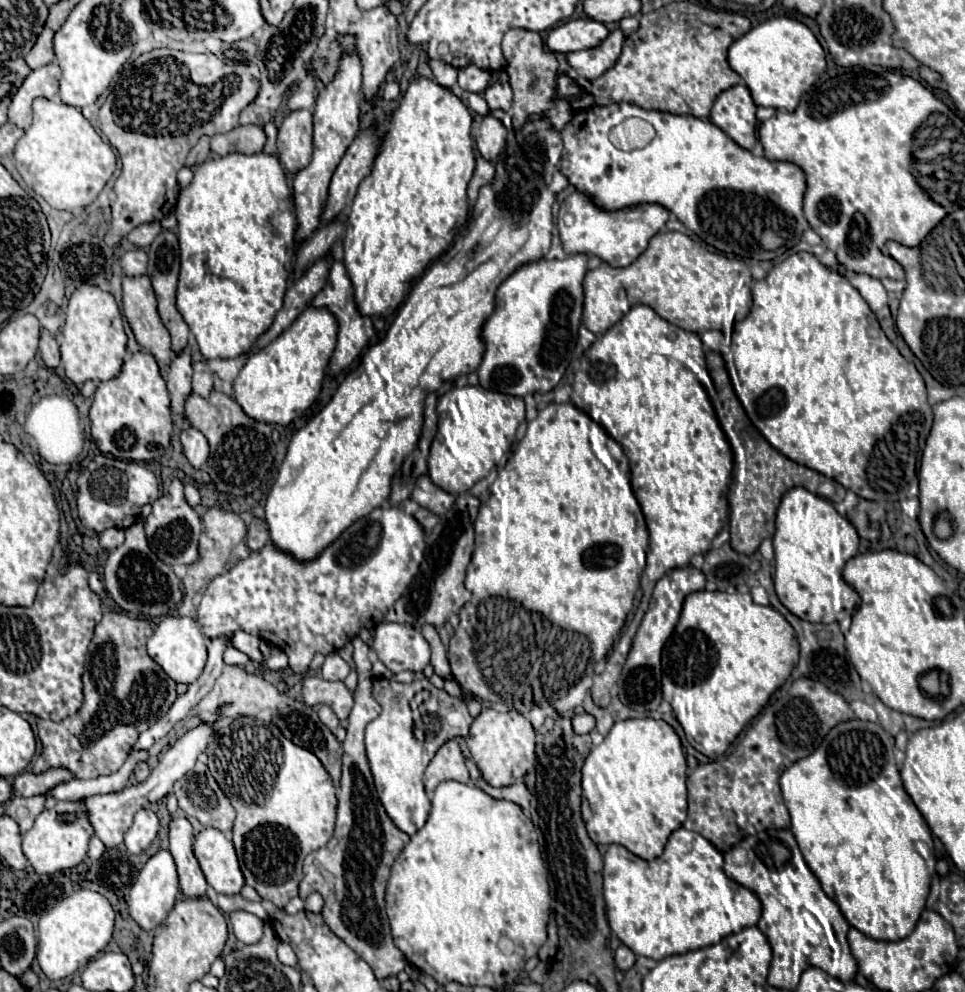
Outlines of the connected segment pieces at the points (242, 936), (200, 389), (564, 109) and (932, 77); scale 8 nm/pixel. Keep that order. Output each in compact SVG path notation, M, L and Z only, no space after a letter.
M232 911L230 913L230 921L232 921L234 935L242 943L252 945L252 943L258 943L262 939L262 925L264 923L256 915L252 915L248 911Z
M198 361L198 363L192 363L194 367L194 375L192 375L192 391L202 395L202 397L208 397L210 391L212 391L212 371L208 369L208 365L204 361Z
M556 101L554 107L550 111L546 111L546 117L552 121L552 125L558 131L562 131L572 119L572 107L566 101Z
M924 65L920 67L920 77L932 87L940 87L940 83L942 83L942 77L936 71L932 71L930 67L924 67Z

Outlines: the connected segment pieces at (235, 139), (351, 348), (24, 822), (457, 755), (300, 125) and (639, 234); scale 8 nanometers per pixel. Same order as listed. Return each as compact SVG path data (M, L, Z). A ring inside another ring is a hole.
M258 125L236 127L230 133L214 135L210 139L212 153L224 157L226 153L260 153L266 143L266 135Z
M334 261L326 287L310 303L316 309L326 307L338 321L338 341L336 341L336 349L334 349L332 359L330 359L330 375L332 377L340 375L346 367L350 367L356 359L360 359L362 353L364 353L364 347L370 345L370 339L374 335L374 325L372 325L370 317L360 317L352 297L354 297L352 295L352 283L350 283L350 279L346 275L346 269L344 269L344 265L340 261Z
M34 795L34 797L12 797L6 805L4 805L4 815L12 817L22 833L26 833L34 819L44 811L44 803L46 803L46 797L44 795Z
M450 739L448 743L444 743L434 755L434 759L430 761L426 775L424 775L426 793L428 795L434 793L438 783L448 781L448 779L458 781L458 783L470 783L470 775L464 765L464 755L460 751L458 739Z
M308 109L290 111L278 129L278 159L296 173L310 163L312 153L312 113Z
M574 191L562 207L574 215L574 223L558 223L562 247L566 253L586 253L586 255L596 255L602 261L610 263L612 267L626 267L630 265L646 247L648 241L666 225L670 213L666 207L658 203L640 203L616 211L606 211L598 207L586 193Z

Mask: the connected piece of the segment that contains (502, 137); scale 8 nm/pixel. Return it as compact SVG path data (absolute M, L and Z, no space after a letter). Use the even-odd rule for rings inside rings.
M490 113L486 117L482 117L480 121L480 127L476 131L476 147L478 151L488 159L496 159L500 155L500 151L504 149L506 145L506 127L502 125L500 119L492 117Z

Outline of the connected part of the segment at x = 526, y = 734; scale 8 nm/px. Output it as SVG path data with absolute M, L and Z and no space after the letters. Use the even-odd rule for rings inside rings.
M484 709L472 723L470 735L466 739L470 755L478 765L482 777L492 787L508 787L522 779L536 763L534 753L534 729L518 711L516 713L498 713L494 709Z

